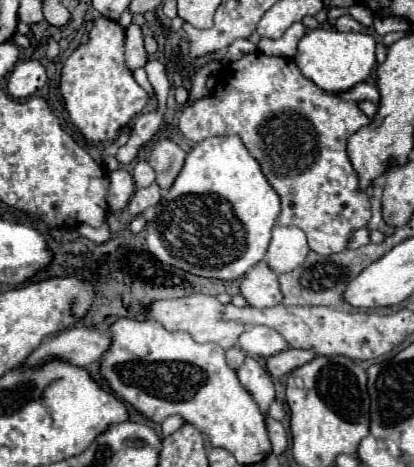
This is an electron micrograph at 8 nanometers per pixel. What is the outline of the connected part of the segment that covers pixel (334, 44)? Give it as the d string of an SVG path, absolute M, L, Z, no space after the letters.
M316 28L308 31L300 43L296 53L296 63L300 71L312 79L320 89L328 93L344 93L350 91L354 85L366 81L372 73L372 67L376 63L374 57L376 41L374 37L366 33L340 33L340 31L326 31L324 28Z

